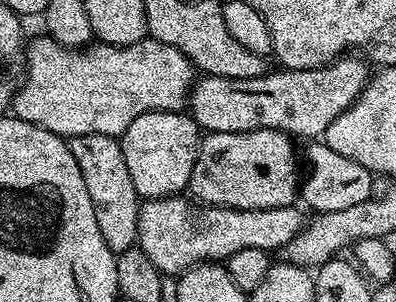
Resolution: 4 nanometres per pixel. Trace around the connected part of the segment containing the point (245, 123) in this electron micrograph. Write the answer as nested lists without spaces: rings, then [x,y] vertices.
[[[347,53],[317,69],[271,69],[261,77],[230,79],[216,75],[196,78],[189,96],[189,114],[199,128],[210,133],[241,133],[253,129],[277,129],[311,141],[321,137],[357,101],[369,78],[369,63]]]

